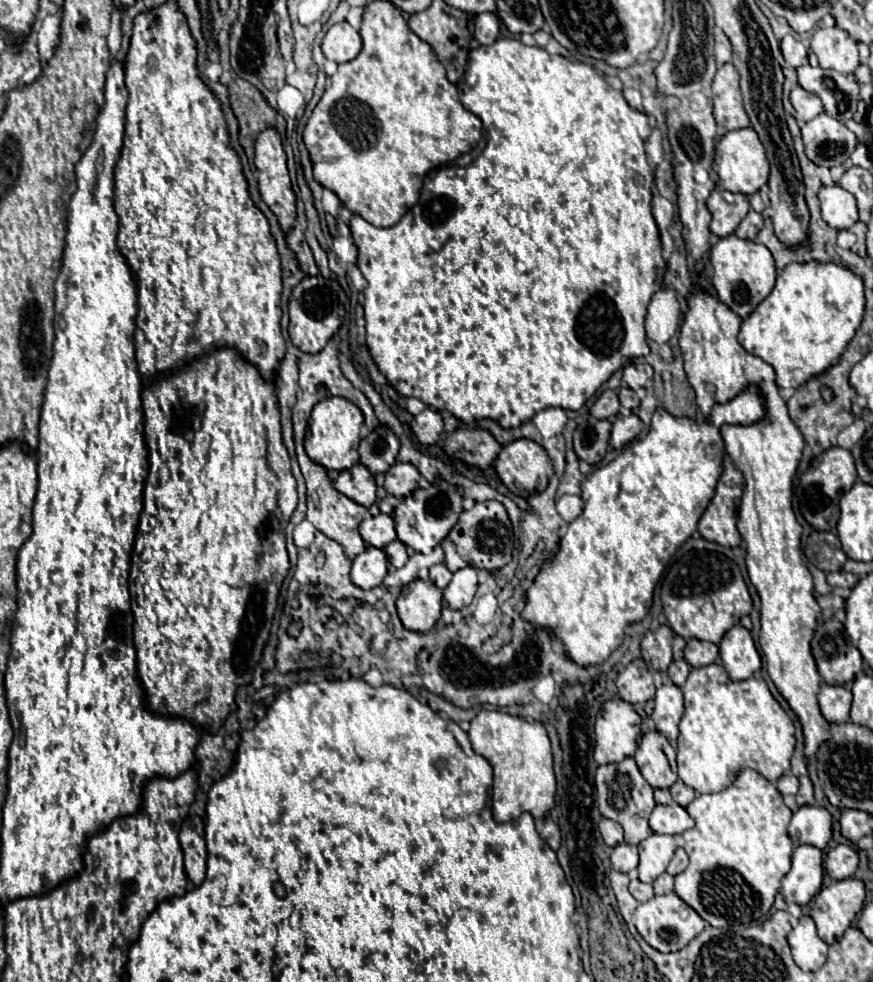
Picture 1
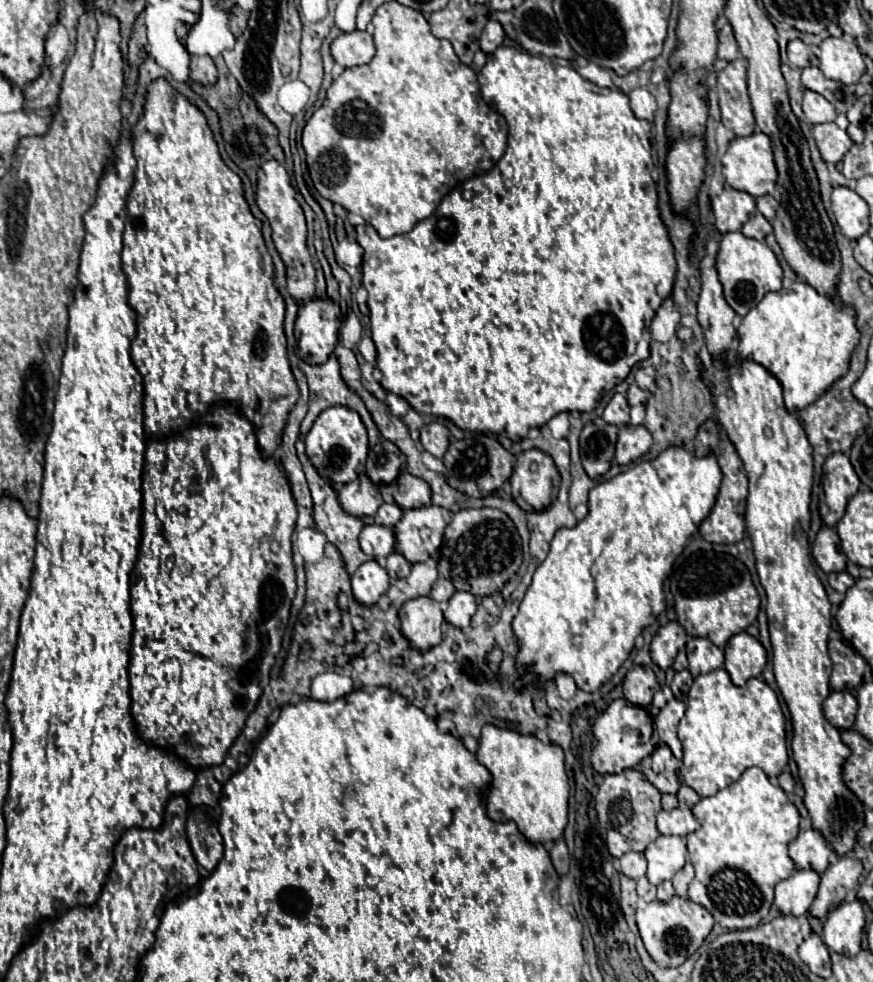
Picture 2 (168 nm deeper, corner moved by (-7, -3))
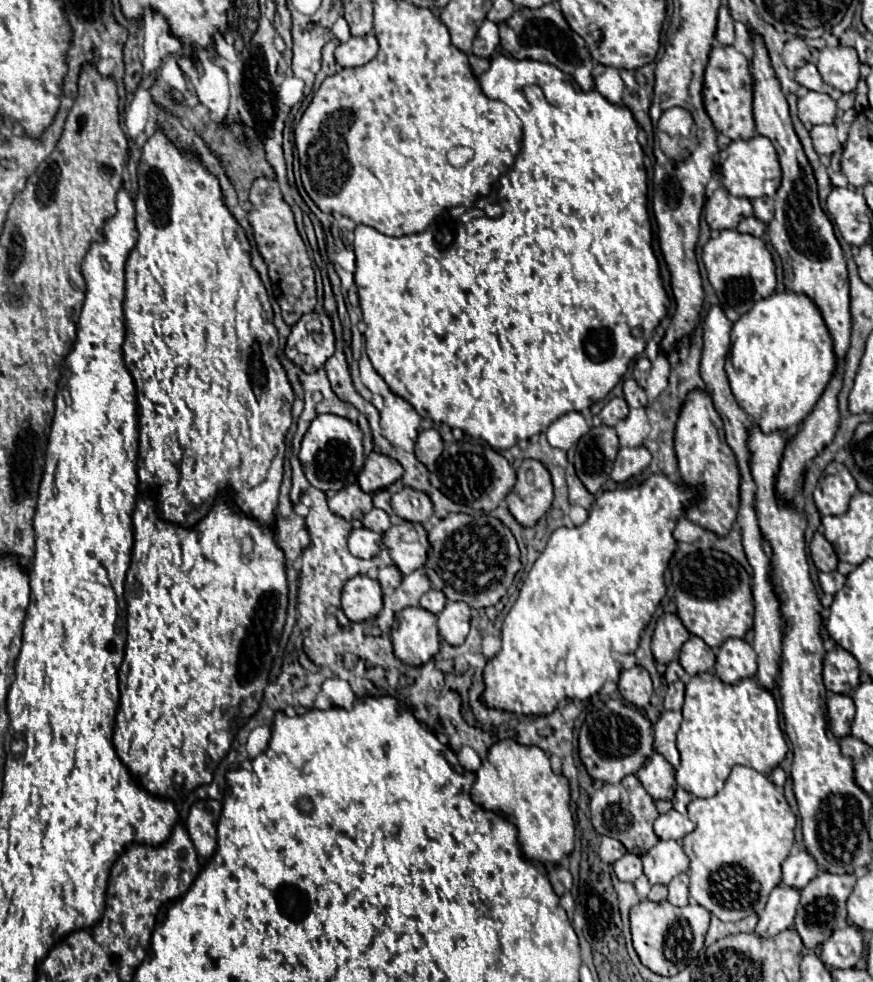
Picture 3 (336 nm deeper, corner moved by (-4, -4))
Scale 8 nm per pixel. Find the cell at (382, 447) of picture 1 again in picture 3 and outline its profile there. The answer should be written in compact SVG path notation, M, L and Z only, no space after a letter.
M371 452L365 458L365 466L357 478L363 492L373 494L377 490L387 488L389 484L397 482L403 476L403 466L397 460L391 460L389 456Z

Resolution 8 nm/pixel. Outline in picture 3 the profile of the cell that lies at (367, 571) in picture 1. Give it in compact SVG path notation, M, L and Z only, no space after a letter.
M355 576L343 588L341 608L351 622L365 622L375 618L383 608L381 596L383 592L377 580L371 580L369 576Z

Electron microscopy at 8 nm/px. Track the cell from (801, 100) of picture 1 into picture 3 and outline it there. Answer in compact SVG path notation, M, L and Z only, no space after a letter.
M805 92L799 98L799 120L803 124L833 124L837 116L837 104L829 94Z

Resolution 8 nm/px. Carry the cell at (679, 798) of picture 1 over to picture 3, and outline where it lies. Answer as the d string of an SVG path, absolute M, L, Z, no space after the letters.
M677 788L675 798L673 798L671 802L673 802L673 806L675 806L679 812L685 812L685 806L691 802L691 794L689 794L689 792L685 792L683 788Z

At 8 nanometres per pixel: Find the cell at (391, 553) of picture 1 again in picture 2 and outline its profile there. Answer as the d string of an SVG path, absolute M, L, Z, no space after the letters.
M394 551L392 555L388 555L388 559L386 559L386 571L388 571L392 577L396 577L396 579L408 577L410 567L412 567L412 563L406 561L406 557L404 557L402 553L398 553L398 551Z

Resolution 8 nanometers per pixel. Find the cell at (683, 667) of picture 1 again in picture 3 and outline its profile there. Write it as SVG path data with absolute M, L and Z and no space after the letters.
M681 680L669 684L667 694L665 694L665 710L681 710L683 708L683 692L685 692L685 684Z

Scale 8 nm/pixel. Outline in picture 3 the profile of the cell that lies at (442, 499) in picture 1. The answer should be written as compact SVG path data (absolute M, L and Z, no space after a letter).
M401 522L397 526L391 526L383 534L383 544L389 550L391 562L405 576L421 568L427 560L429 542L427 542L427 532L421 524Z

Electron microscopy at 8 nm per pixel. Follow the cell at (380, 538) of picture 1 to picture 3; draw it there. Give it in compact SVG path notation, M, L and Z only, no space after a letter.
M367 528L353 530L349 534L349 550L357 558L373 558L381 550L381 536Z

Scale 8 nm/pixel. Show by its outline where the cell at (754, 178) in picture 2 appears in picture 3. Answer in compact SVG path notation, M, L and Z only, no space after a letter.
M755 136L751 140L737 140L725 146L719 152L719 166L721 166L721 184L733 194L741 198L761 198L761 196L775 196L781 184L781 166L777 160L777 152L765 136Z

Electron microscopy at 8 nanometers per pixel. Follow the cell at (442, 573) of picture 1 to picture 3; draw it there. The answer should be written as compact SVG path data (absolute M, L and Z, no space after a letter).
M431 588L427 594L423 594L419 606L425 608L425 610L429 610L429 612L433 612L433 614L439 614L445 608L445 602L447 602L447 598L443 596L443 592Z

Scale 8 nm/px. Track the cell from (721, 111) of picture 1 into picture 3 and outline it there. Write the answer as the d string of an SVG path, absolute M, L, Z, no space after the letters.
M715 44L709 52L709 60L703 74L703 106L717 132L731 140L751 140L755 136L753 122L753 76L747 58L733 46L723 48Z

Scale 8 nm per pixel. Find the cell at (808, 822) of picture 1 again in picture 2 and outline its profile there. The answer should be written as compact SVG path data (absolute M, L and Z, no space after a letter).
M812 827L800 831L798 837L790 843L790 857L802 869L814 869L818 873L824 873L830 863L830 855L832 847L826 843L824 835Z

